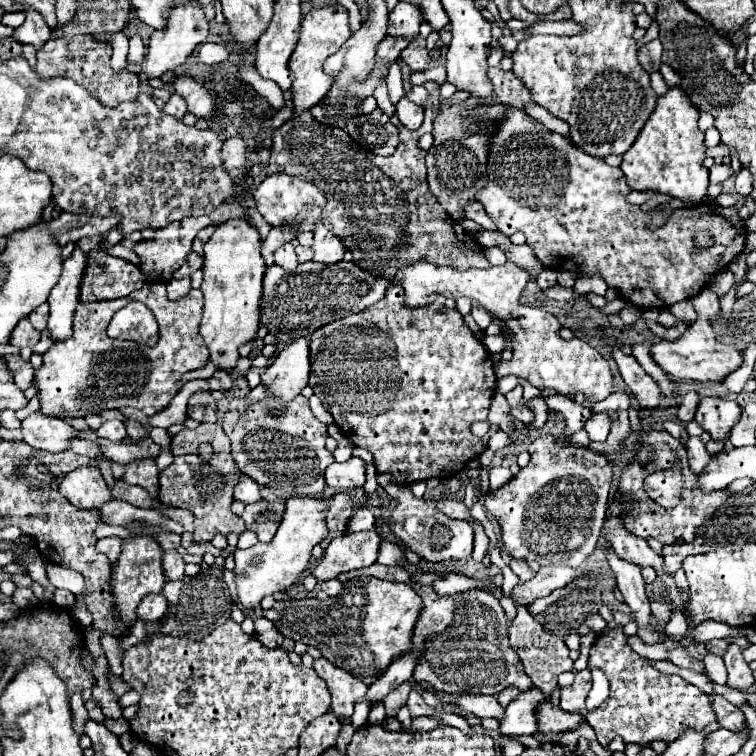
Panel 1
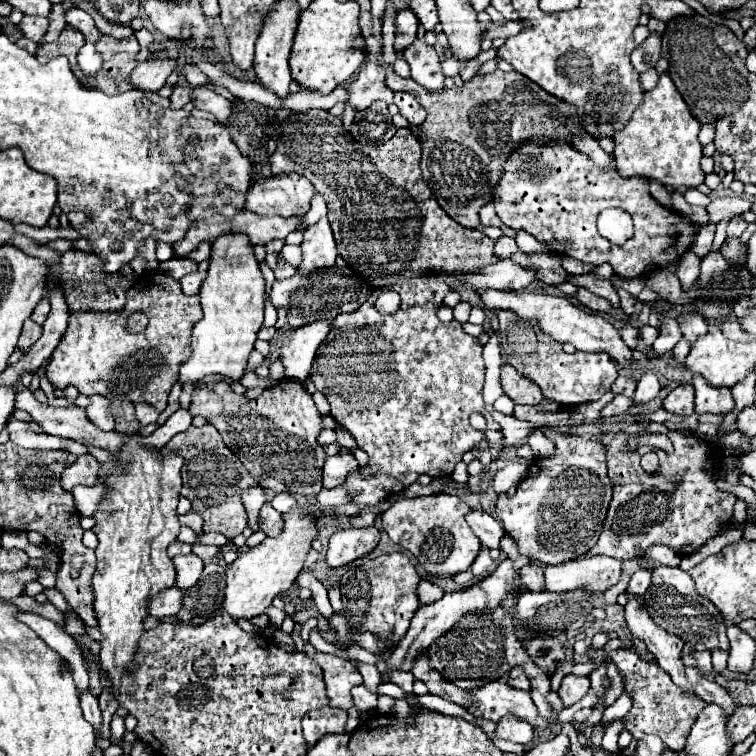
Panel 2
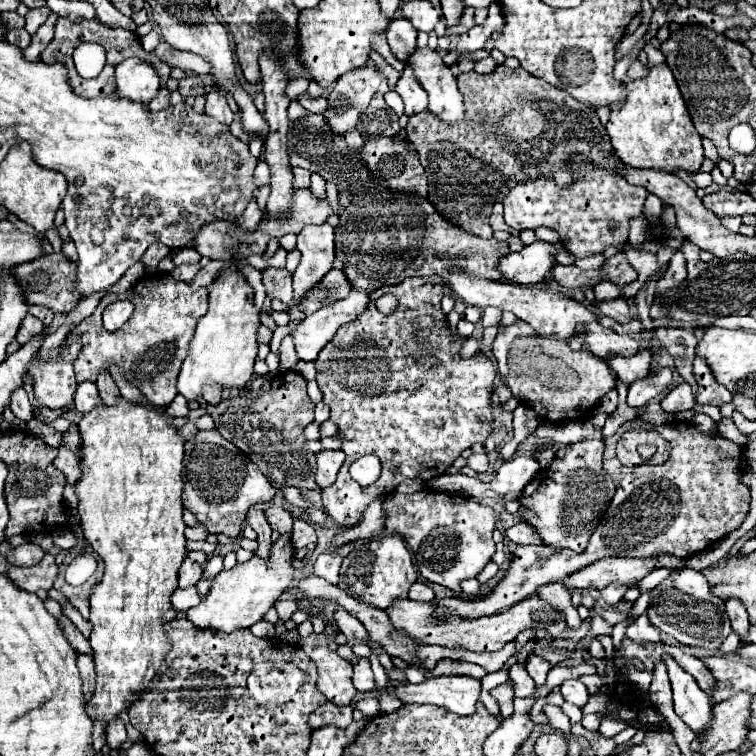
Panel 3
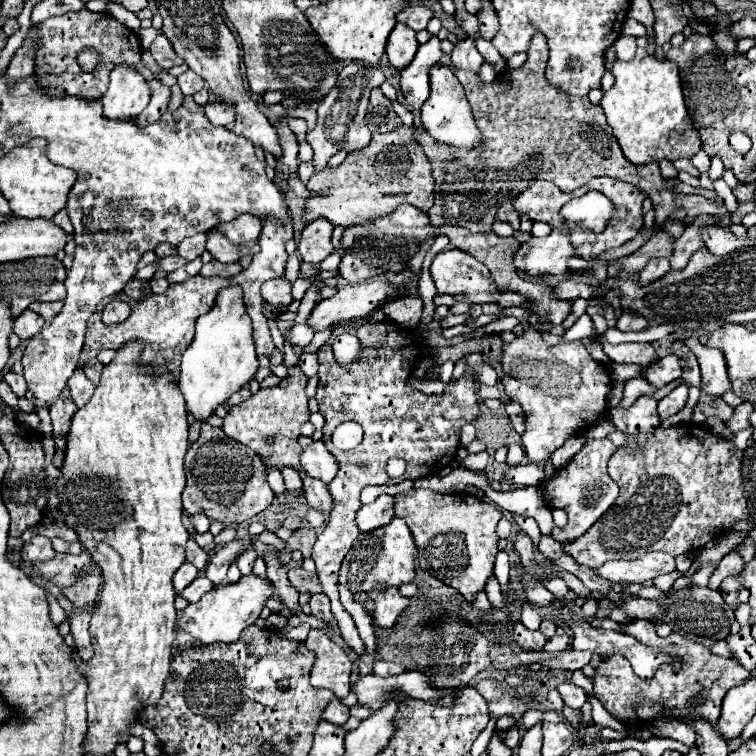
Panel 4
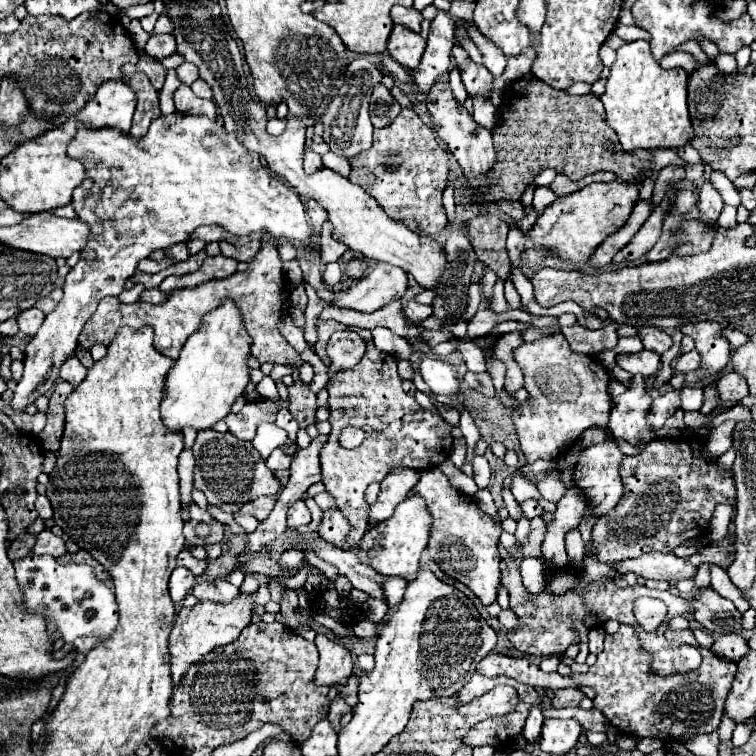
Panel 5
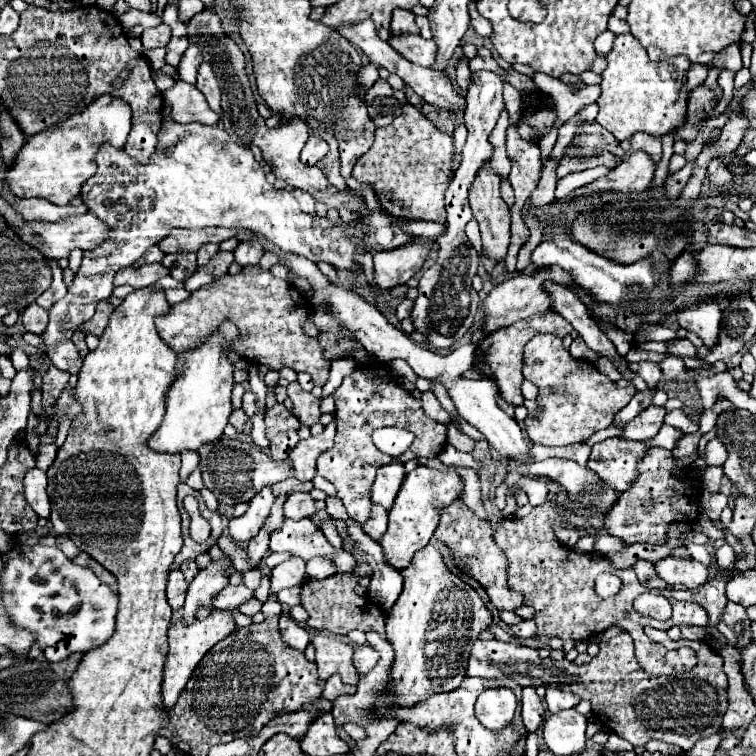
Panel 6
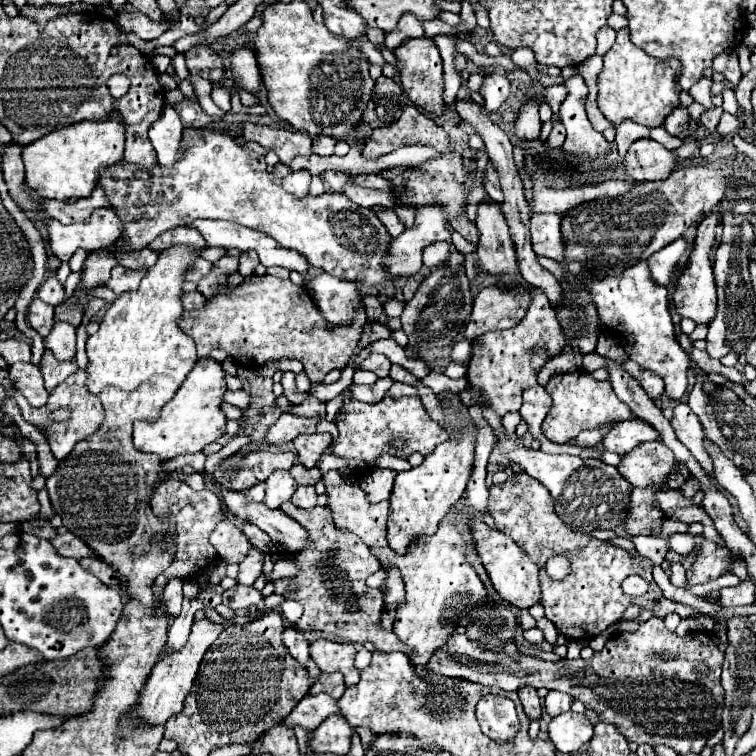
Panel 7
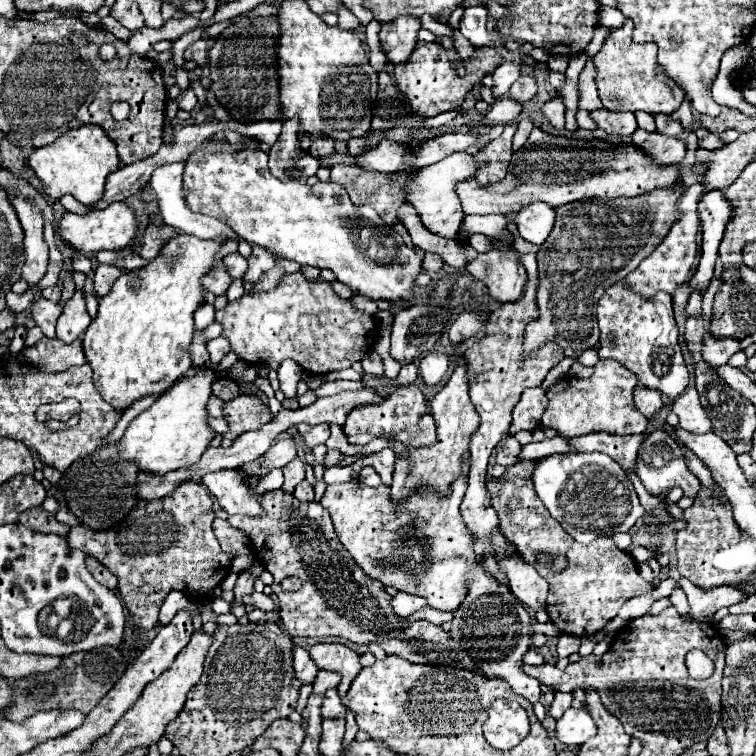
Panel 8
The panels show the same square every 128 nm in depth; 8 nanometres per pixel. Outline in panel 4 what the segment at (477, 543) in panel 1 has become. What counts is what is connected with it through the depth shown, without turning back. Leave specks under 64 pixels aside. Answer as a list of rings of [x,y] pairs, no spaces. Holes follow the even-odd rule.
[[[494,574],[488,578],[484,592],[488,594],[490,604],[492,604],[496,610],[502,610],[502,608],[504,608],[504,596],[502,596],[502,592],[500,592],[500,584],[498,584],[498,580],[496,580]]]

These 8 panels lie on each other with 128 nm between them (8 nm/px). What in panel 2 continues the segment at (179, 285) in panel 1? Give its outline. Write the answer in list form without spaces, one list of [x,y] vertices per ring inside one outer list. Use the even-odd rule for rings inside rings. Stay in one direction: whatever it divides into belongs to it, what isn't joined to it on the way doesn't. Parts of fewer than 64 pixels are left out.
[[[192,272],[192,274],[186,274],[186,276],[180,280],[182,292],[184,292],[186,296],[198,294],[198,288],[200,288],[200,284],[202,284],[204,278],[206,278],[206,272]]]

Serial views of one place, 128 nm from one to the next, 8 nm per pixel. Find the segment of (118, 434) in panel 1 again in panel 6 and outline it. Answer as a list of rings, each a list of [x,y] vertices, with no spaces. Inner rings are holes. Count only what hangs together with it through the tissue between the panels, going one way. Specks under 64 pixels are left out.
[[[60,342],[52,346],[50,350],[50,360],[58,370],[66,370],[70,374],[78,374],[82,368],[82,358],[72,342]]]

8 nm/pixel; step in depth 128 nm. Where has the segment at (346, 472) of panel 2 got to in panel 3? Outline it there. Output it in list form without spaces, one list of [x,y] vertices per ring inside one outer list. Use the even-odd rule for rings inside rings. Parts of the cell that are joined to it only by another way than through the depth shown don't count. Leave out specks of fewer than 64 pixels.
[[[324,450],[320,454],[316,454],[318,458],[318,470],[316,470],[316,484],[320,488],[328,488],[330,484],[334,484],[336,474],[340,470],[340,466],[344,464],[344,452],[332,452],[332,450]]]

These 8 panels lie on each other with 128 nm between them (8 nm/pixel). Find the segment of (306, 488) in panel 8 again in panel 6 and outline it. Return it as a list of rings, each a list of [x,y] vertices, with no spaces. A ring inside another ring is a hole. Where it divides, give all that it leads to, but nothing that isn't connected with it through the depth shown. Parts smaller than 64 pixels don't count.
[[[302,492],[302,494],[290,494],[286,504],[284,504],[284,514],[286,518],[292,518],[292,520],[302,520],[302,518],[310,518],[312,514],[316,512],[314,508],[314,500],[310,494]]]

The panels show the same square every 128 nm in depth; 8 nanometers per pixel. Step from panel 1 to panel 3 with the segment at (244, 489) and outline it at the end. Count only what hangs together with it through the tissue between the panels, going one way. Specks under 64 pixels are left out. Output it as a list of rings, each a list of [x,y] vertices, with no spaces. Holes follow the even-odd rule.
[[[260,506],[250,508],[246,520],[248,520],[248,526],[258,534],[258,540],[256,540],[256,542],[258,542],[258,550],[256,550],[256,554],[262,556],[262,558],[266,558],[266,554],[270,552],[270,544],[272,544],[272,540],[270,540],[272,530],[270,530],[266,518],[264,518],[262,508],[260,508]]]

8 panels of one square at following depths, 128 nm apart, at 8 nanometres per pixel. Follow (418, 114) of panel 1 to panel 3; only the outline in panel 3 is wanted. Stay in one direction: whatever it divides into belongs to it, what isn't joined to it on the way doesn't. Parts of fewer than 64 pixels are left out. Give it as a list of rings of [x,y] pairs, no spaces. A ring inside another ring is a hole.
[[[410,66],[404,68],[402,72],[402,78],[398,80],[396,88],[394,88],[400,98],[404,100],[404,114],[406,116],[414,116],[418,112],[424,112],[426,106],[428,106],[428,98],[426,98],[426,92],[422,90],[422,86],[416,82],[414,78],[414,72]]]

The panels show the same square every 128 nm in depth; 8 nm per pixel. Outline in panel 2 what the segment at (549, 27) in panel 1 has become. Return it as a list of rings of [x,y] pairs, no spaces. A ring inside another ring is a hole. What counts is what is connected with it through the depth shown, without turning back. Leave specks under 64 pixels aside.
[[[492,22],[488,26],[488,30],[482,34],[482,38],[486,38],[486,36],[512,36],[518,32],[522,32],[522,22],[506,22],[506,24]]]

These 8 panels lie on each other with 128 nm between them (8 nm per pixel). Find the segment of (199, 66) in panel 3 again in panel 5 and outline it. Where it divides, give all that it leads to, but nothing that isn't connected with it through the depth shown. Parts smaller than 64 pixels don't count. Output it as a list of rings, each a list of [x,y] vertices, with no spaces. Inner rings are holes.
[[[162,34],[162,36],[150,36],[148,44],[146,44],[146,54],[152,58],[168,58],[176,52],[176,44],[174,44],[174,36],[172,34]]]

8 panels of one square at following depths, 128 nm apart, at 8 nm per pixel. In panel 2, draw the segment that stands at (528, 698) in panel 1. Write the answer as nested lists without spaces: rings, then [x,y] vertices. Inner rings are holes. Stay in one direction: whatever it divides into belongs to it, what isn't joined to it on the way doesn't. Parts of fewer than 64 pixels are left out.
[[[504,716],[500,722],[498,722],[498,736],[504,738],[504,740],[512,740],[512,742],[518,742],[518,744],[530,744],[532,738],[534,738],[534,728],[524,722],[524,720],[518,720],[514,716]]]

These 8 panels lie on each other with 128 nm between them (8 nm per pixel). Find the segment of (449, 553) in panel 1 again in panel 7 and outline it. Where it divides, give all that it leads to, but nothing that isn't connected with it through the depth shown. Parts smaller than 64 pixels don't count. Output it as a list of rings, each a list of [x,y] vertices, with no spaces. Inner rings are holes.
[[[480,518],[470,520],[470,528],[474,534],[474,546],[476,546],[476,552],[480,556],[480,562],[484,566],[492,586],[500,594],[500,598],[516,608],[530,608],[536,602],[540,602],[538,566],[508,536],[504,536],[498,530],[488,528]]]

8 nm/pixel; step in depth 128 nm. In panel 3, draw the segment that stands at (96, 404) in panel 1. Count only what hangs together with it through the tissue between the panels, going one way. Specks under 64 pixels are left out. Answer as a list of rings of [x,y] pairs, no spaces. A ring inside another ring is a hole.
[[[160,272],[142,278],[142,282],[134,284],[124,294],[116,294],[116,296],[110,294],[110,296],[102,298],[98,308],[96,308],[96,312],[74,328],[74,336],[78,336],[80,342],[82,342],[82,348],[80,348],[78,356],[76,356],[76,360],[72,362],[78,384],[96,382],[100,372],[110,372],[110,366],[116,364],[120,368],[120,372],[124,374],[124,378],[132,386],[136,386],[152,404],[168,406],[174,400],[174,396],[178,394],[176,378],[178,378],[182,360],[188,354],[188,342],[194,336],[196,320],[200,320],[206,314],[206,310],[208,310],[208,290],[206,288],[200,288],[198,292],[194,292],[188,282],[176,282],[170,274],[160,274]],[[114,300],[130,300],[134,304],[134,314],[122,328],[118,328],[116,332],[108,332],[102,326],[102,310]]]

